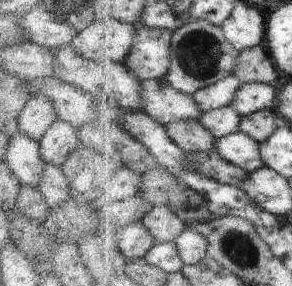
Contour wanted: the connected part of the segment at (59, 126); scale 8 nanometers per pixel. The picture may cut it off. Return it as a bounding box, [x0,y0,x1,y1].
[38,118,82,167]

